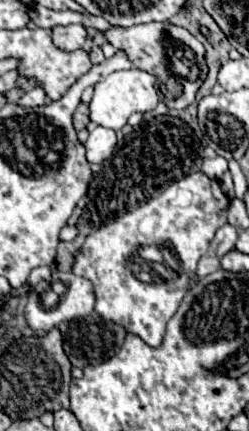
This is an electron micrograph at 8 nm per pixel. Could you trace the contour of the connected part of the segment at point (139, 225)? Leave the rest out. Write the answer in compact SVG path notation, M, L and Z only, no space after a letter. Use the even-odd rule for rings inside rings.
M189 173L177 181L171 181L159 195L147 199L125 215L113 219L113 223L99 227L87 235L83 247L73 265L73 273L91 281L95 289L95 313L125 327L129 333L139 335L147 345L157 347L163 339L167 321L175 315L185 293L195 285L195 267L201 255L205 255L209 241L221 225L227 223L229 198L219 183L205 173Z

